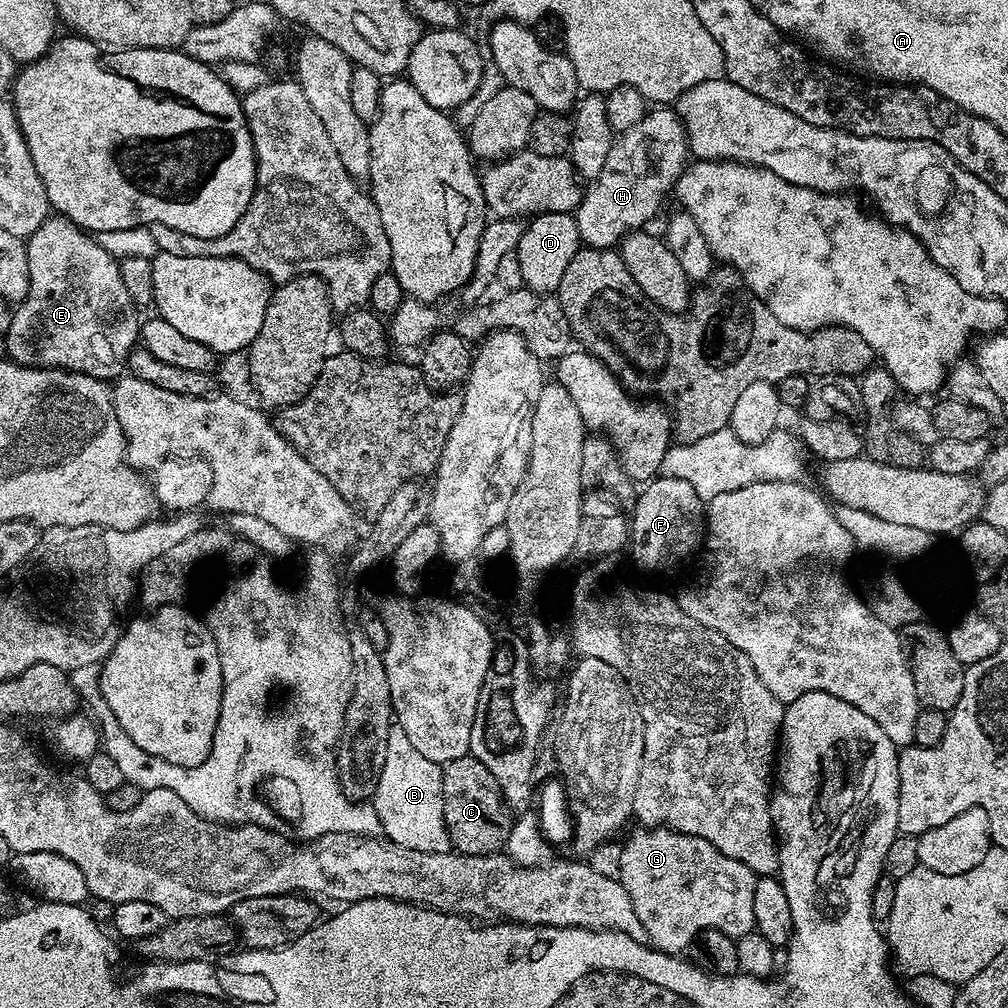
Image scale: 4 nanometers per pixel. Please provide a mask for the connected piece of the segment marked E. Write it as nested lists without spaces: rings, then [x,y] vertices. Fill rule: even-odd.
[[[59,214],[49,215],[48,219],[42,222],[42,226],[38,226],[38,230],[34,230],[34,234],[27,237],[26,243],[28,261],[30,262],[30,294],[26,294],[23,302],[15,305],[10,330],[6,333],[6,340],[8,340],[7,359],[13,360],[16,364],[24,364],[27,368],[63,368],[65,372],[81,372],[87,376],[93,376],[96,380],[115,381],[127,369],[128,356],[132,349],[137,347],[142,323],[141,313],[132,303],[130,293],[126,291],[126,285],[122,283],[120,260],[108,253],[99,244],[95,235],[89,234],[85,229],[78,227],[74,221],[67,220]]]

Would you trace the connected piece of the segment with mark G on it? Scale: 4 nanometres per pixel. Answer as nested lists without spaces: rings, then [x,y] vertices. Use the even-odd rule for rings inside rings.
[[[667,826],[659,828],[650,828],[647,830],[639,830],[628,841],[625,842],[624,848],[619,849],[620,867],[618,869],[618,879],[621,886],[626,890],[626,894],[630,894],[630,902],[634,906],[634,914],[638,914],[638,922],[642,922],[644,927],[644,936],[650,941],[651,947],[659,948],[662,952],[670,952],[680,954],[691,945],[696,939],[696,935],[702,930],[722,930],[722,934],[733,938],[744,936],[755,929],[754,922],[754,890],[756,889],[757,875],[751,872],[747,866],[740,860],[730,858],[726,854],[722,854],[710,842],[706,842],[706,838],[698,838],[697,836],[685,836],[682,832],[674,832]]]

